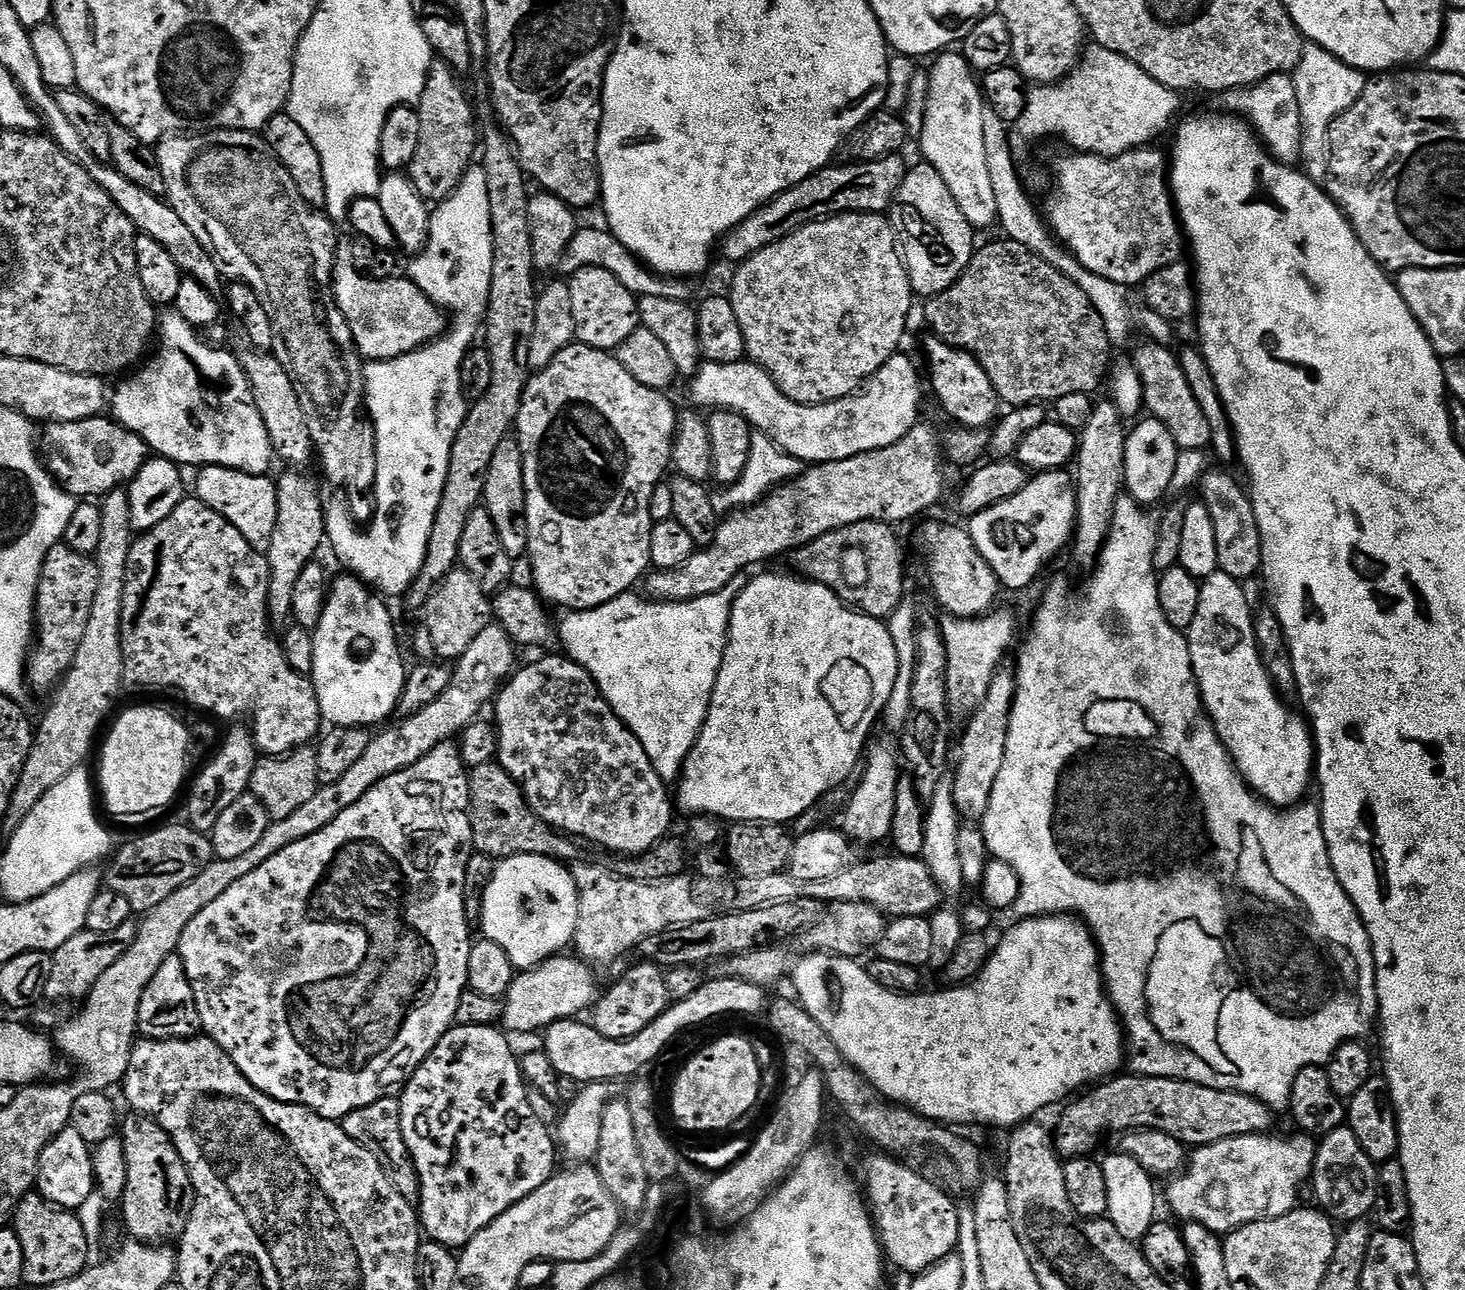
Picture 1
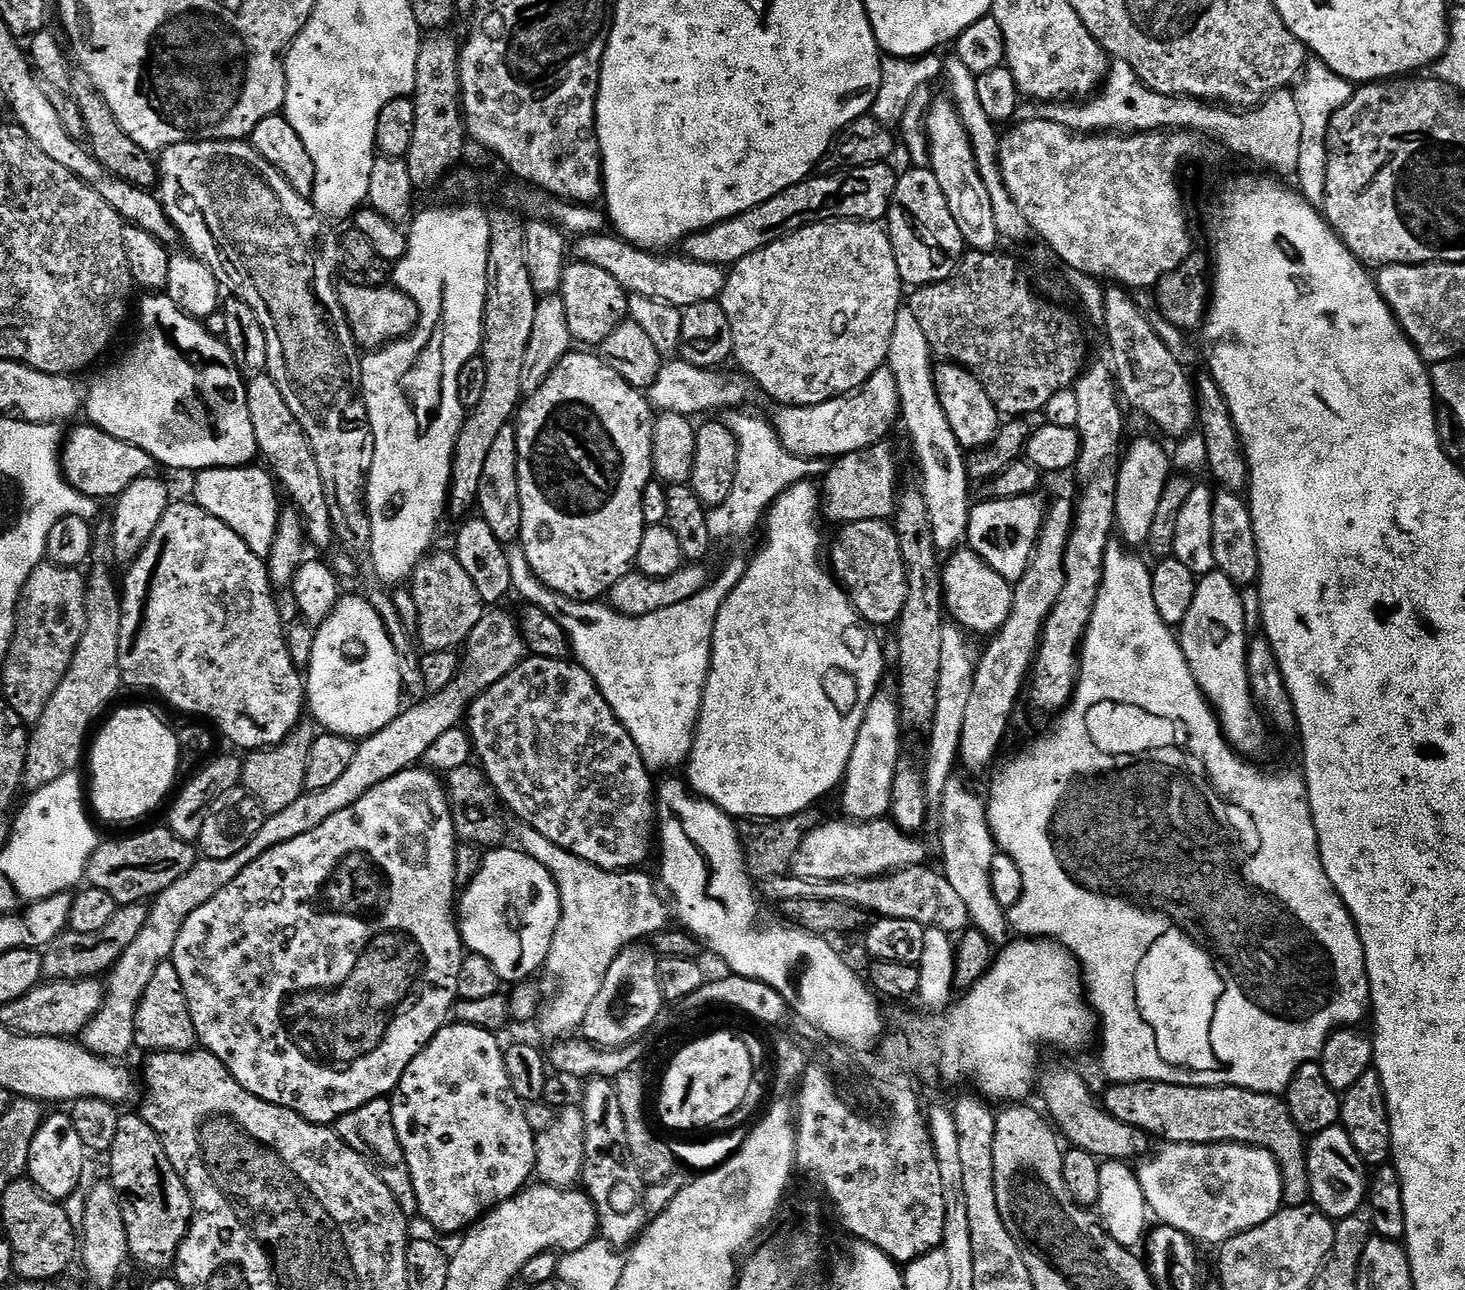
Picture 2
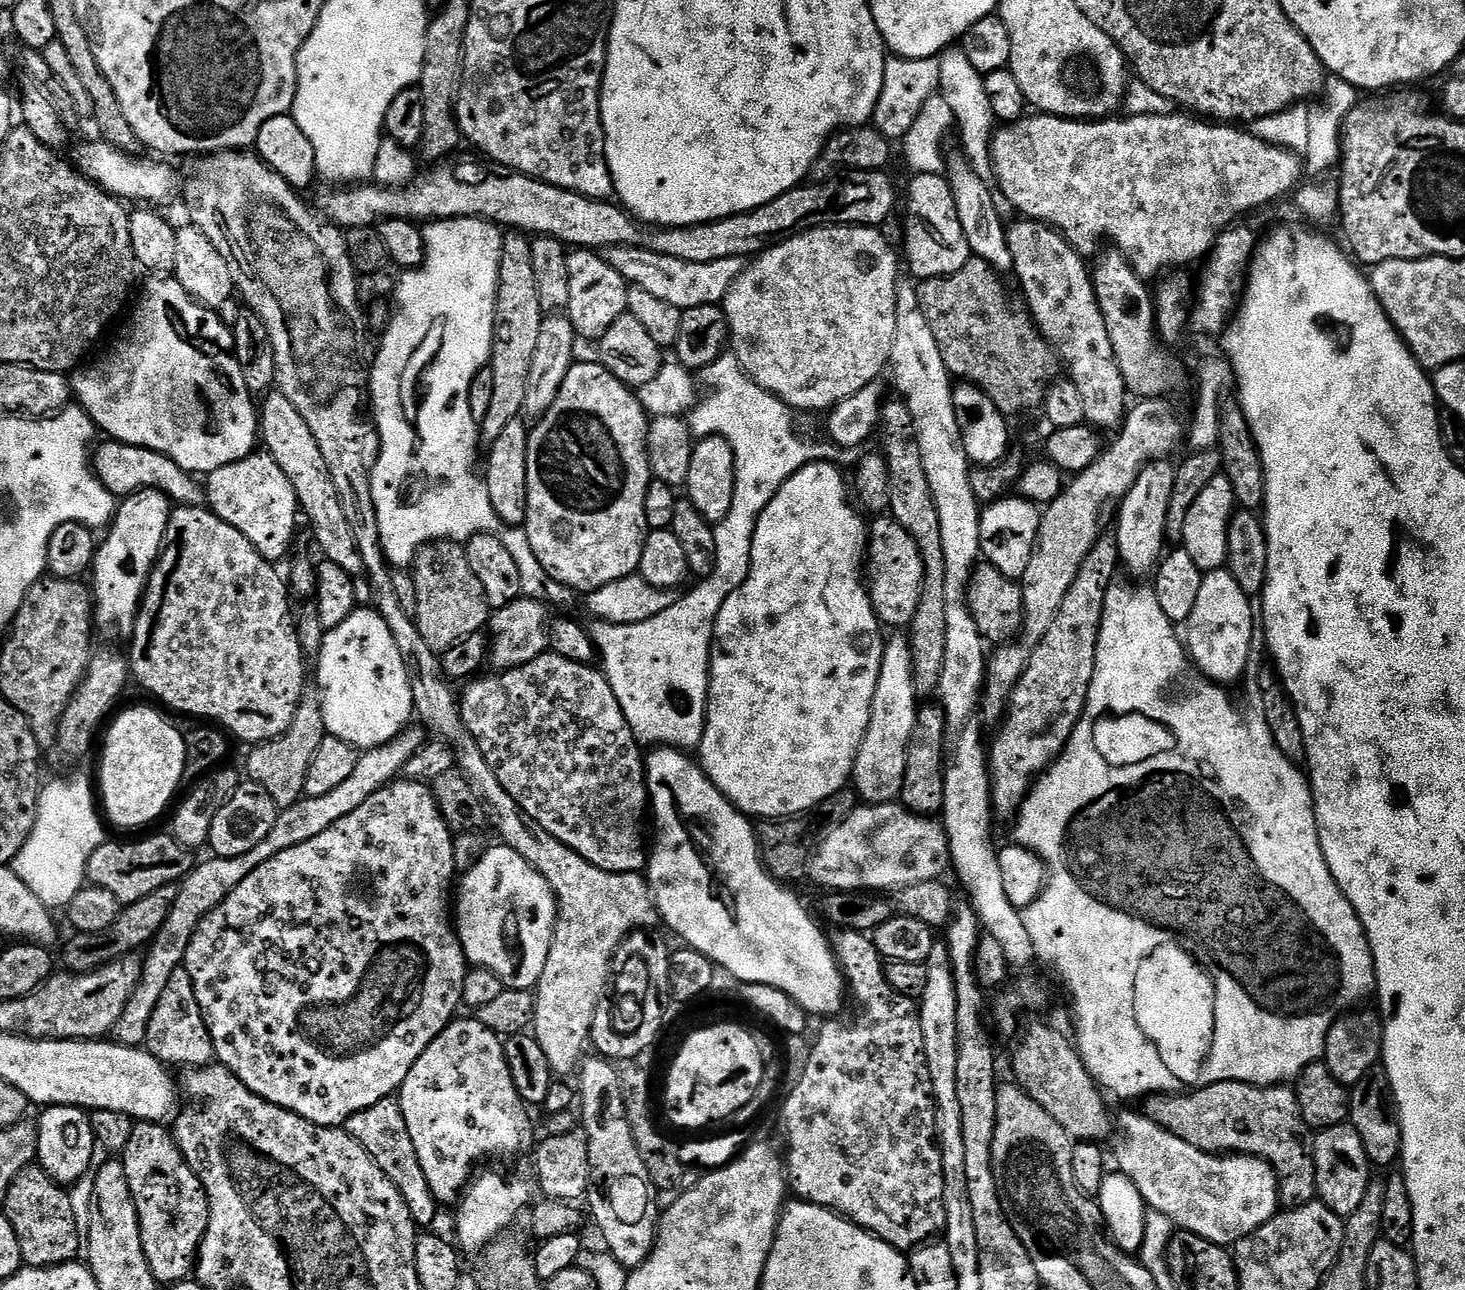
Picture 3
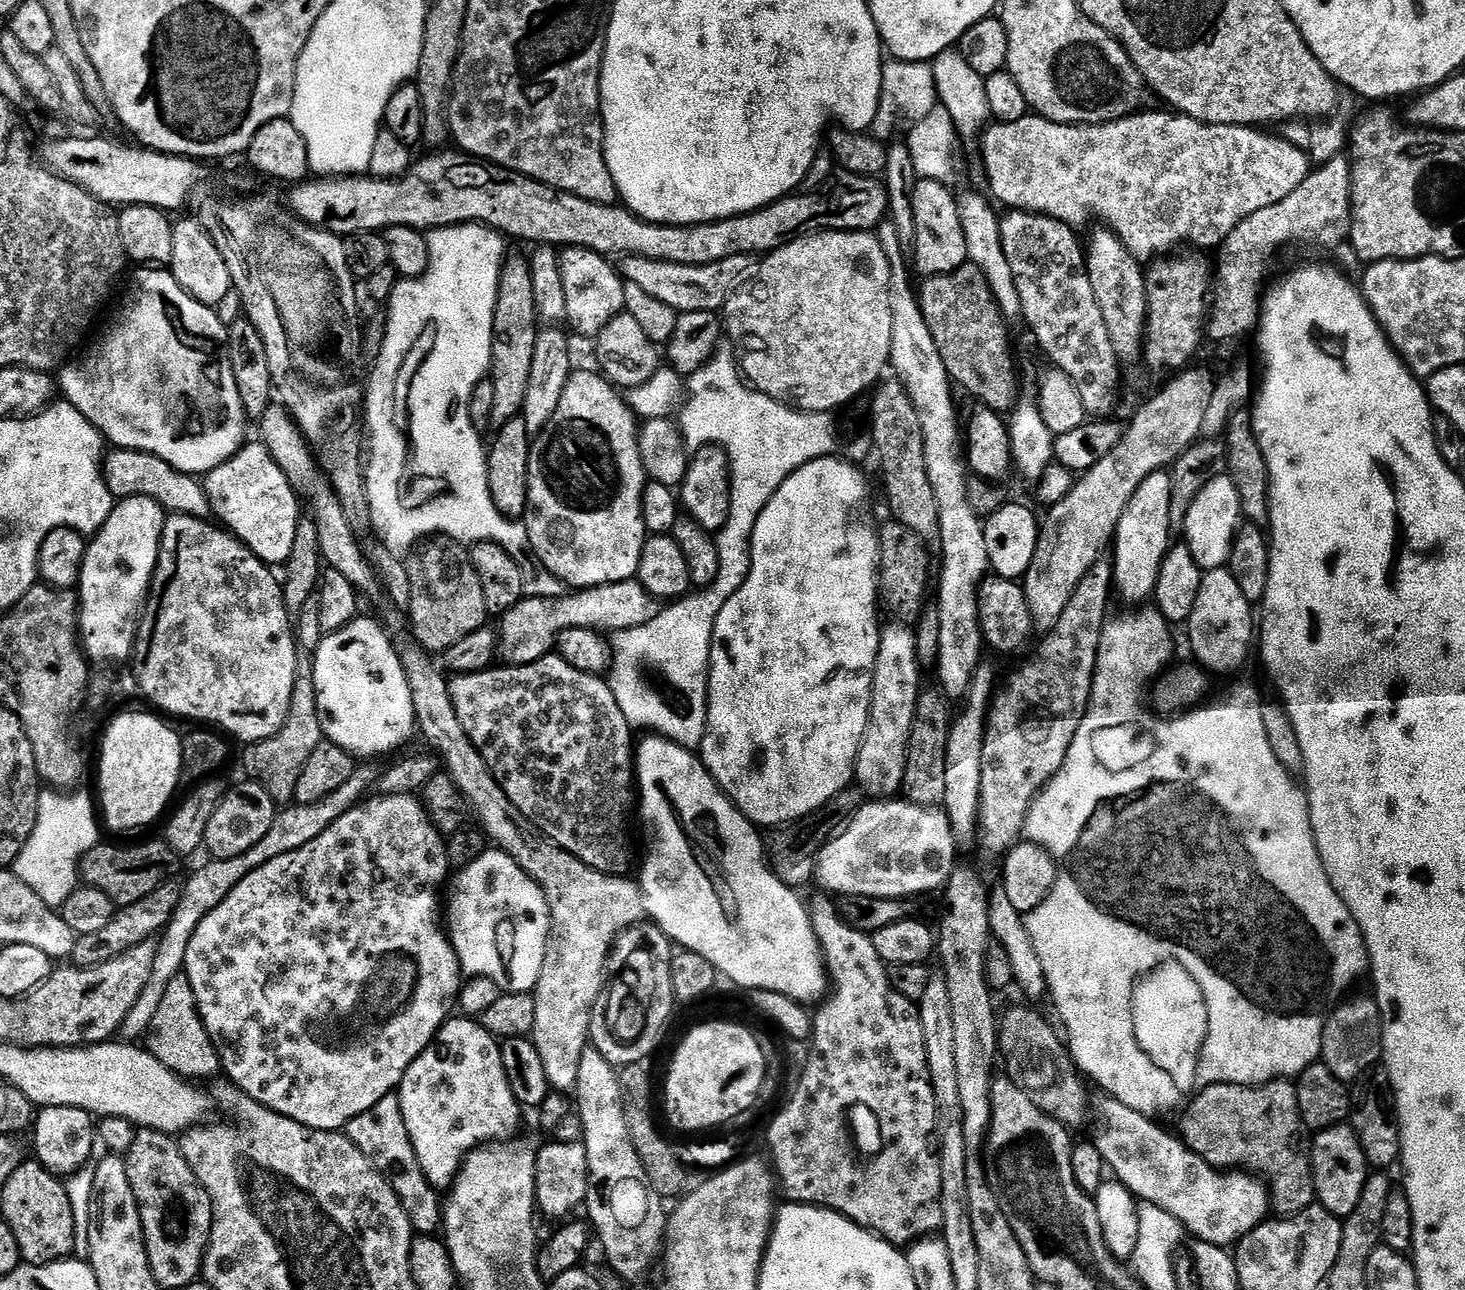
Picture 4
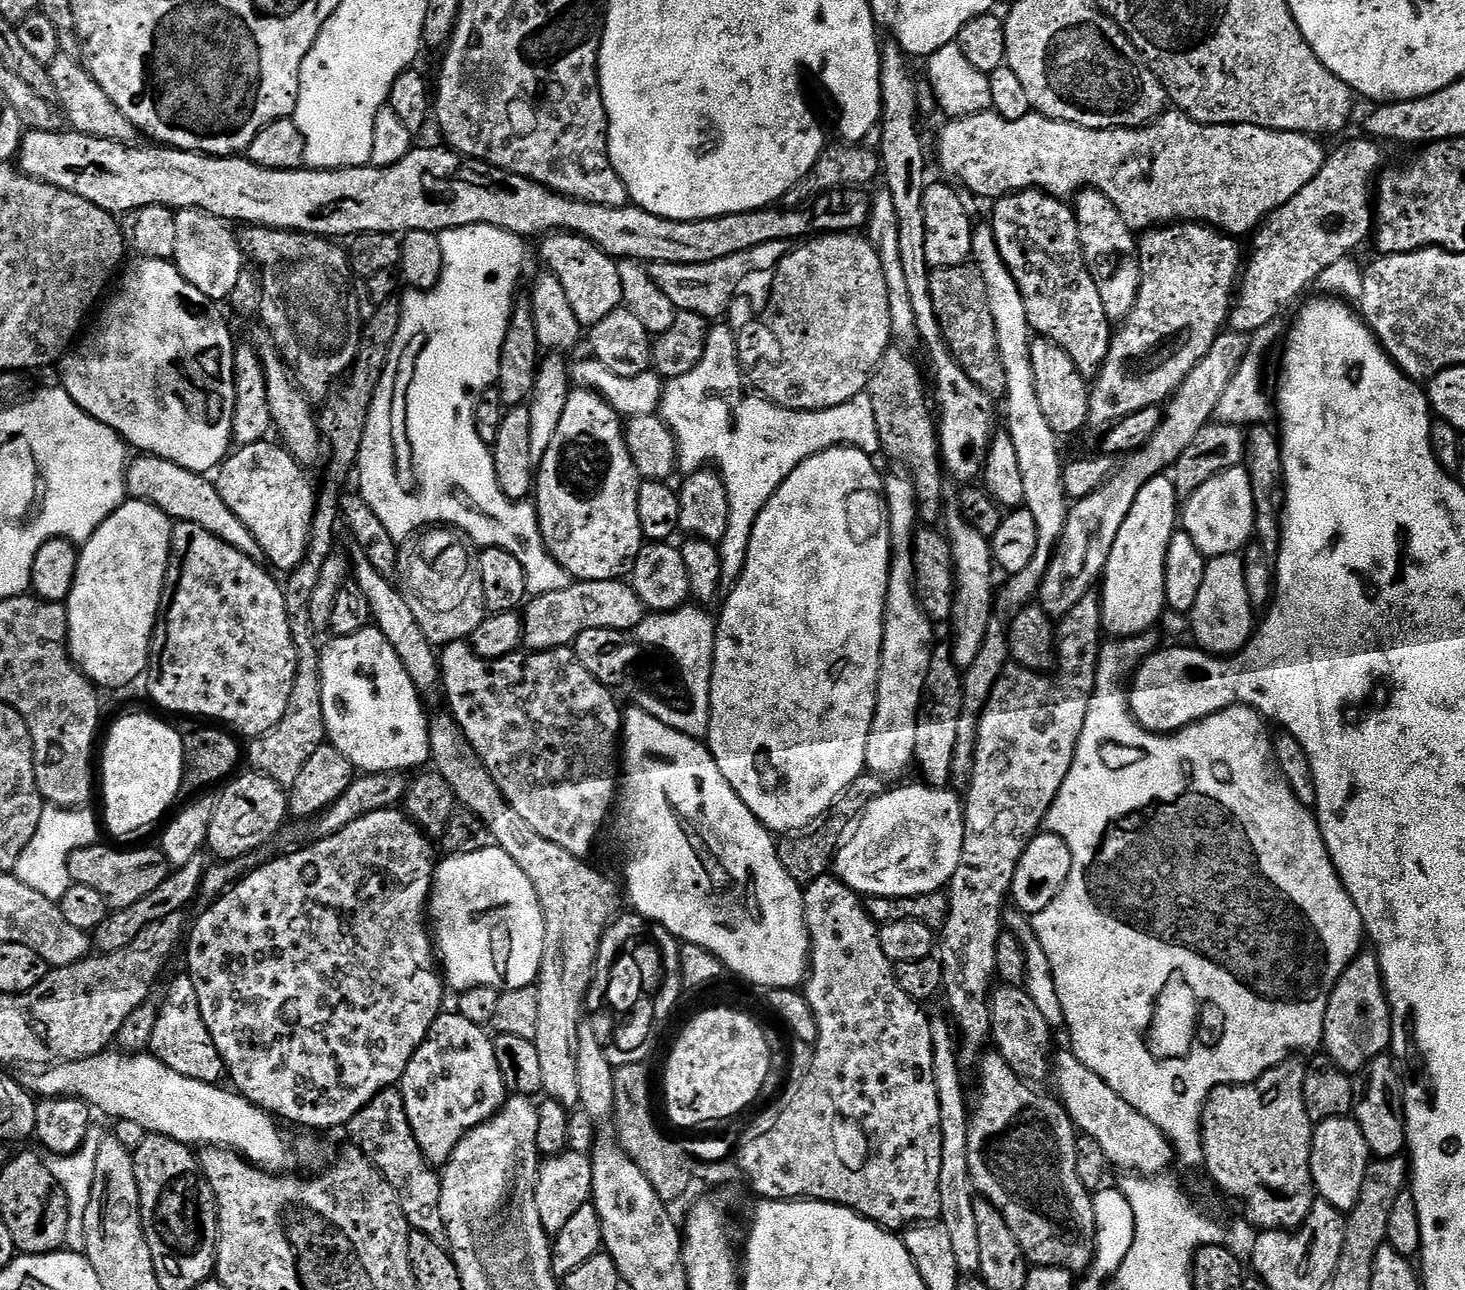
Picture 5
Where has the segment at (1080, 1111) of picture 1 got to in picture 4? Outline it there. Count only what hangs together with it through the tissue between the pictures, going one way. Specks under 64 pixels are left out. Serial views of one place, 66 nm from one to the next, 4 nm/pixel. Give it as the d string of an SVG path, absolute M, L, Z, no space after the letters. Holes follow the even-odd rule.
M1291 1079L1272 1080L1268 1084L1257 1084L1255 1086L1246 1084L1211 1084L1209 1088L1203 1088L1201 1092L1197 1092L1195 1096L1191 1097L1187 1108L1188 1113L1184 1116L1184 1132L1182 1131L1184 1143L1187 1144L1193 1152L1197 1152L1197 1154L1210 1166L1214 1166L1215 1168L1221 1170L1243 1170L1245 1173L1255 1174L1260 1178L1269 1176L1269 1178L1272 1179L1272 1184L1270 1183L1270 1208L1277 1217L1287 1218L1296 1216L1299 1212L1306 1210L1314 1203L1316 1200L1316 1187L1314 1186L1314 1178L1312 1177L1312 1145L1310 1143L1310 1130L1304 1125L1304 1119L1298 1108L1296 1085Z

